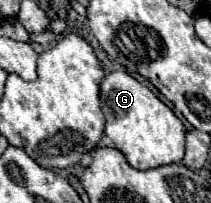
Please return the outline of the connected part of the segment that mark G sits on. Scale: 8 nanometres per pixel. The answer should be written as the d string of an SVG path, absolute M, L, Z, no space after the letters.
M125 70L109 72L101 82L101 108L105 112L105 134L121 150L127 162L137 170L157 168L183 160L185 126L145 84L137 82Z

